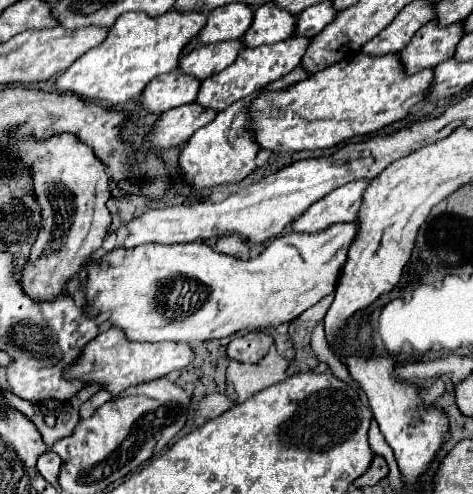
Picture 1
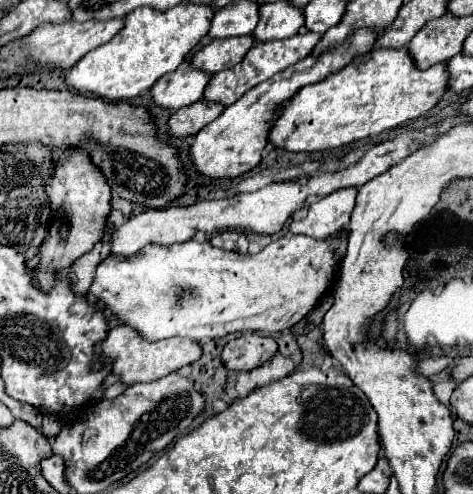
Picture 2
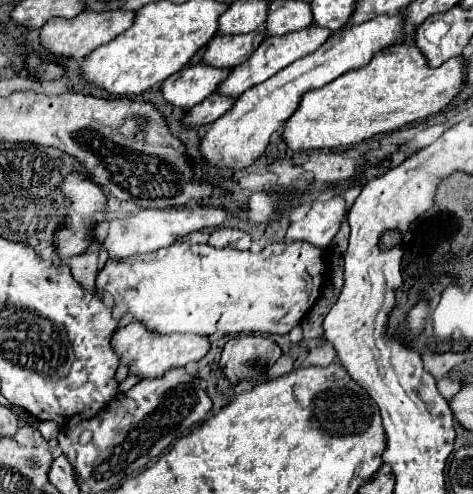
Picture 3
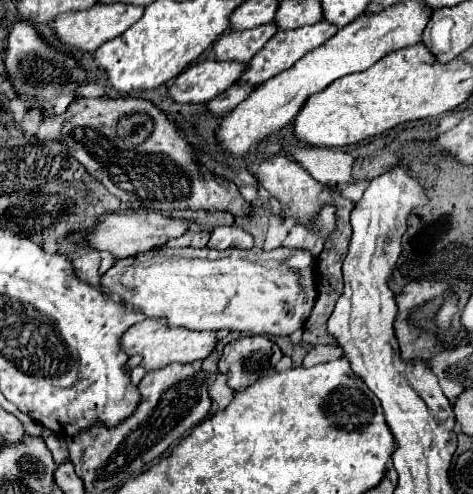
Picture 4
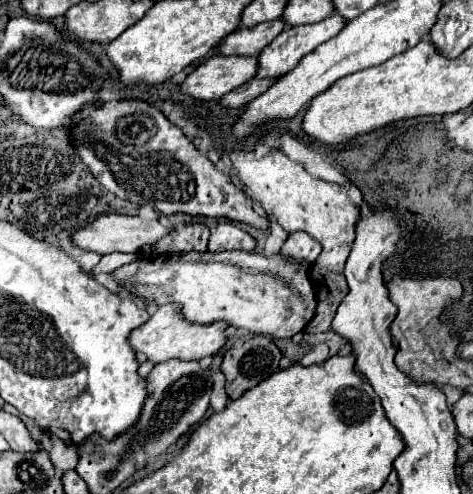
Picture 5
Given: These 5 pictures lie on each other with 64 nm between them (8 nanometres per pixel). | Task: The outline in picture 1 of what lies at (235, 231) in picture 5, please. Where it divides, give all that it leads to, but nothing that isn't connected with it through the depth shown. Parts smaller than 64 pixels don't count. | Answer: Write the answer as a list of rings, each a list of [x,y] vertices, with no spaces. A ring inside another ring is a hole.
[[[234,234],[234,236],[222,236],[222,238],[218,238],[216,244],[214,244],[214,248],[216,248],[218,252],[228,254],[228,256],[238,258],[238,260],[250,258],[250,254],[248,254],[248,244],[246,244],[240,236],[236,236],[236,234]]]

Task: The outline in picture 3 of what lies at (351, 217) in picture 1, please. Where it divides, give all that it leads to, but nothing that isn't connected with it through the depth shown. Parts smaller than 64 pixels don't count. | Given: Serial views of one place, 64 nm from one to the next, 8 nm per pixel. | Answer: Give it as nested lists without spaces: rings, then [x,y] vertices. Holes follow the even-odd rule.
[[[332,196],[330,200],[316,200],[304,220],[290,224],[286,240],[306,240],[318,248],[328,248],[340,224],[346,220],[348,202],[344,196]]]

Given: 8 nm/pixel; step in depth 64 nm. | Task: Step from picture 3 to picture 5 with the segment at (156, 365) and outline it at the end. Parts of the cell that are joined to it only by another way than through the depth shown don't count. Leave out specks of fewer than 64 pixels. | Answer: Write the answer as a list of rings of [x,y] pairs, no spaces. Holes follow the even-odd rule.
[[[166,304],[166,306],[160,306],[146,324],[142,324],[140,328],[134,328],[132,334],[128,336],[128,342],[134,348],[134,352],[144,352],[148,356],[148,360],[154,364],[160,364],[160,362],[172,360],[172,358],[200,360],[204,356],[214,356],[224,346],[224,342],[226,342],[224,328],[226,328],[226,324],[222,324],[222,322],[216,322],[210,326],[190,324],[178,314],[176,304]]]

